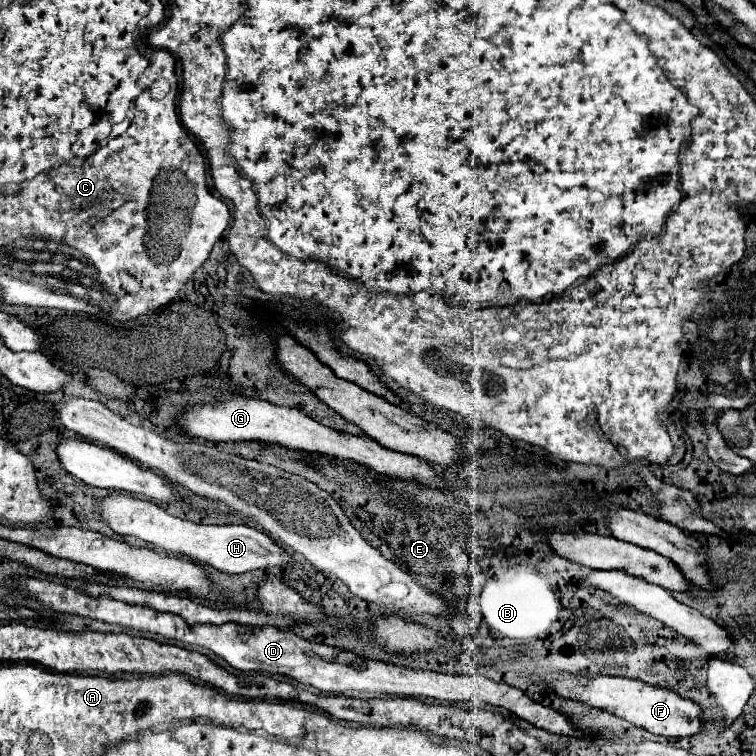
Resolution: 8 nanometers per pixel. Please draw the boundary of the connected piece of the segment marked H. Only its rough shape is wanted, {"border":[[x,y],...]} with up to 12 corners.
{"border":[[134,496],[100,516],[160,552],[238,574],[292,566],[246,524],[204,526]]}

